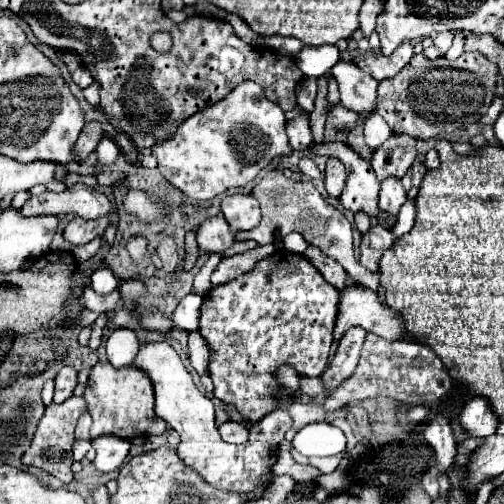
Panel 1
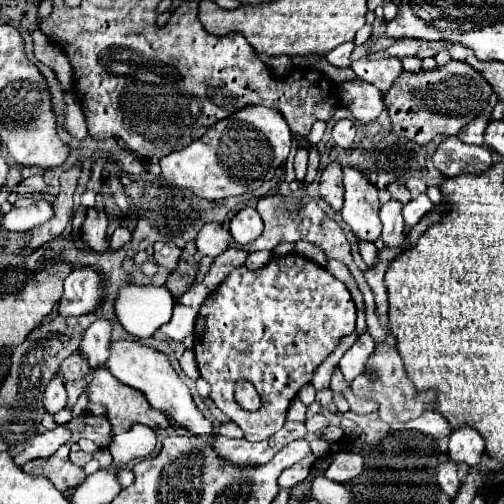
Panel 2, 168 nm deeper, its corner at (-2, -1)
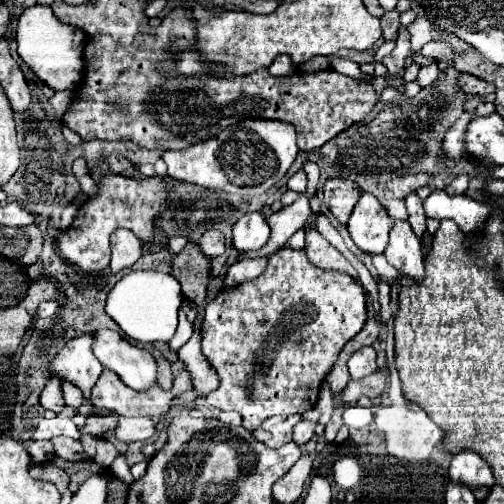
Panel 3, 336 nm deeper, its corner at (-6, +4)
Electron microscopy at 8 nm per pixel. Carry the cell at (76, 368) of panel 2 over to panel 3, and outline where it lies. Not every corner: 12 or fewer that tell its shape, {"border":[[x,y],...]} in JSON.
{"border":[[64,382],[66,406],[80,408],[82,394],[76,386]]}

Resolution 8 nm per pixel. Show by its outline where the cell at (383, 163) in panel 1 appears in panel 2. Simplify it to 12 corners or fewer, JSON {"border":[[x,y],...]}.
{"border":[[390,183],[388,195],[406,203],[410,191],[402,183]]}

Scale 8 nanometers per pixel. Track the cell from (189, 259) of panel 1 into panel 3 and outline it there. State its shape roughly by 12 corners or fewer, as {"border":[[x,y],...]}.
{"border":[[188,242],[172,258],[186,300],[206,298],[210,260]]}

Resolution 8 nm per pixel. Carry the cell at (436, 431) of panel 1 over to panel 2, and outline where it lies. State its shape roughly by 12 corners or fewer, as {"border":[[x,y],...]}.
{"border":[[452,459],[438,465],[438,485],[448,497],[456,495],[460,479]]}

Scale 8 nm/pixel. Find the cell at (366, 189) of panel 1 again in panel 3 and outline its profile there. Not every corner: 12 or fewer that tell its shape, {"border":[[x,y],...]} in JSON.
{"border":[[362,192],[348,220],[354,244],[382,254],[392,220],[372,194]]}

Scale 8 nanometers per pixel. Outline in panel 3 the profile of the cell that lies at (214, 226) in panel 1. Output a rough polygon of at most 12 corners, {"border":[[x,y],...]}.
{"border":[[206,230],[198,242],[208,256],[224,252],[224,234]]}

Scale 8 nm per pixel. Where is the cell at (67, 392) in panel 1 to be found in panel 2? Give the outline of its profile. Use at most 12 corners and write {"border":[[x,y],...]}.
{"border":[[54,377],[44,391],[44,407],[58,413],[66,407],[66,387]]}

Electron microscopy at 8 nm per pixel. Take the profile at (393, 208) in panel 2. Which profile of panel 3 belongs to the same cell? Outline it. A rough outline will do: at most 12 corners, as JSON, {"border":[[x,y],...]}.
{"border":[[394,222],[384,256],[400,276],[424,280],[422,244]]}

